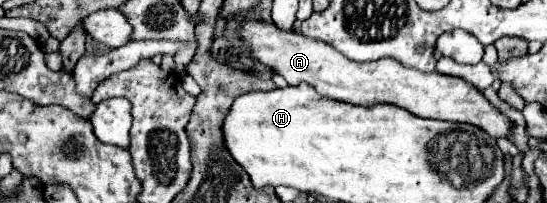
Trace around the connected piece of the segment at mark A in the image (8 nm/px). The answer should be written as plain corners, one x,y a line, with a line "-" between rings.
247,21
243,23
239,35
247,41
253,57
277,71
289,85
309,83
317,89
319,95
329,99
339,99
355,105
373,107
375,103
391,103
397,107
415,113
425,119
445,119
455,123
471,123
487,131
491,137
507,137
511,129
511,121
499,113
479,89
471,87
471,83
441,75
437,71
421,73
415,69
407,69
395,59
379,59
371,63
357,63
335,51
331,45
319,39
307,39
303,35
295,35
293,31
277,29
273,23

